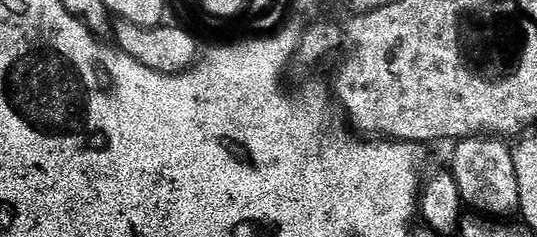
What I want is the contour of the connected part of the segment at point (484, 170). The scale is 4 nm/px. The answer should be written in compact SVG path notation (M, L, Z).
M491 135L470 136L467 140L461 140L455 145L452 152L452 166L450 173L457 182L460 197L473 213L484 218L508 218L520 211L520 191L518 190L518 178L516 167L512 157L513 149L507 148L505 141L500 138L493 138Z

